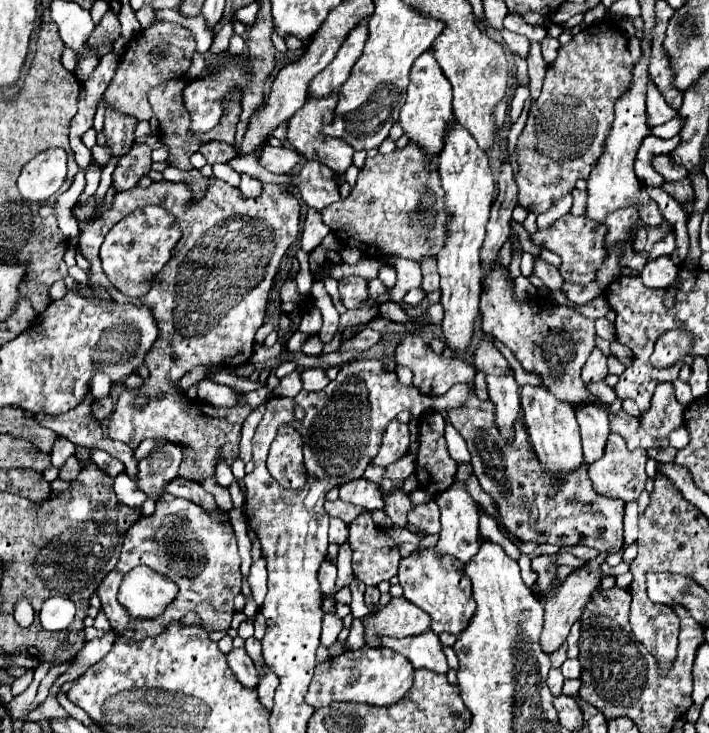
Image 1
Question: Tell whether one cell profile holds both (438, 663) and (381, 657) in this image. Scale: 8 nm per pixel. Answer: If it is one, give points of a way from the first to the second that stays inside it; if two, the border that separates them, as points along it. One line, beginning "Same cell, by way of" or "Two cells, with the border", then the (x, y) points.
Two cells, with the border (382, 645), (402, 654), (411, 662), (415, 669)

